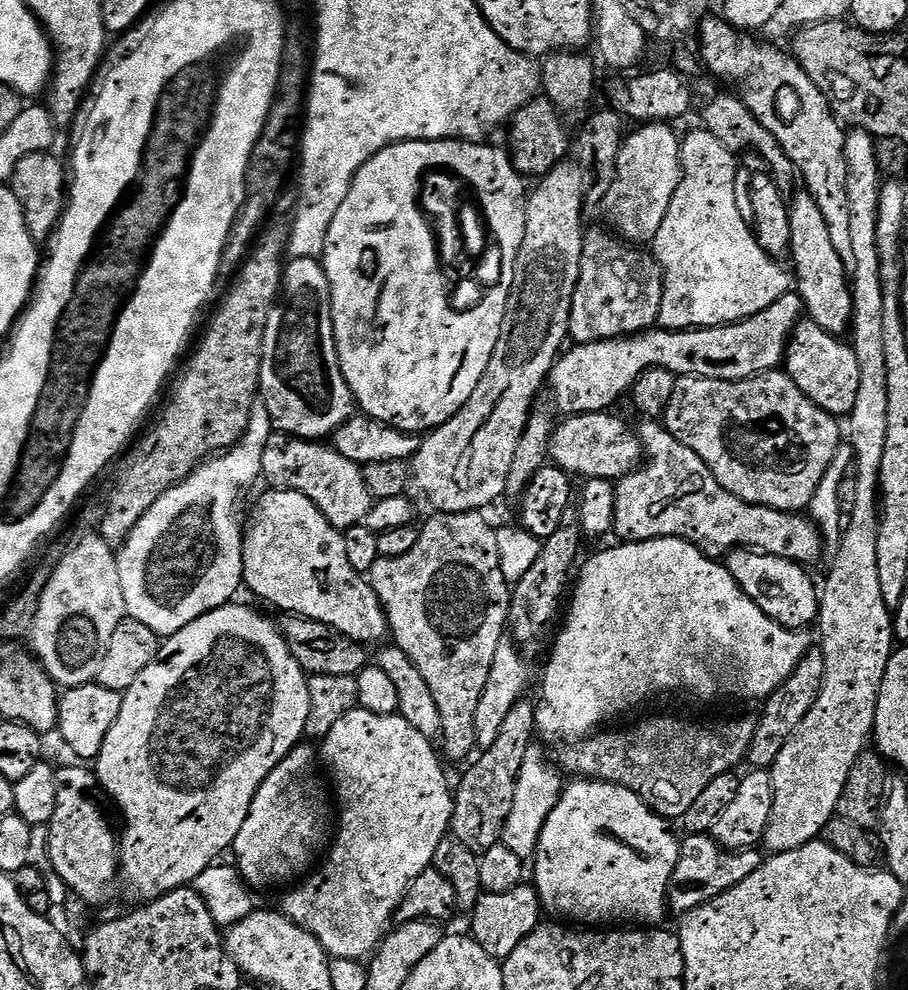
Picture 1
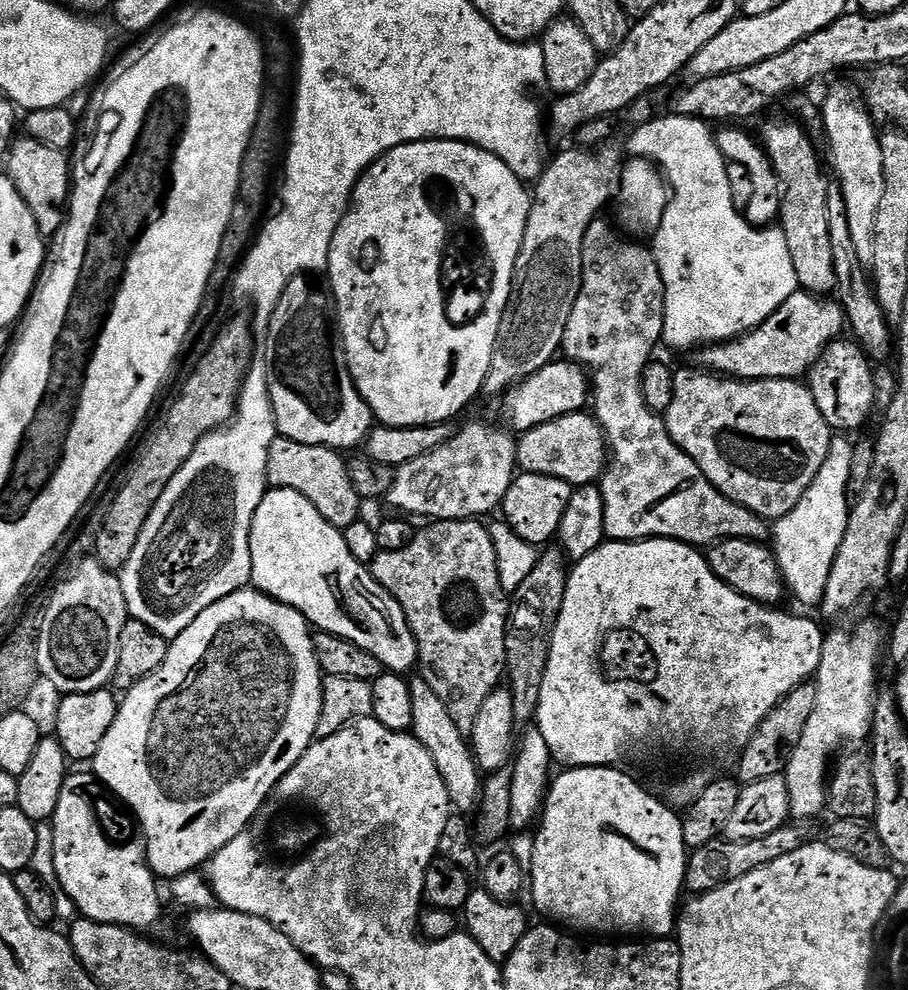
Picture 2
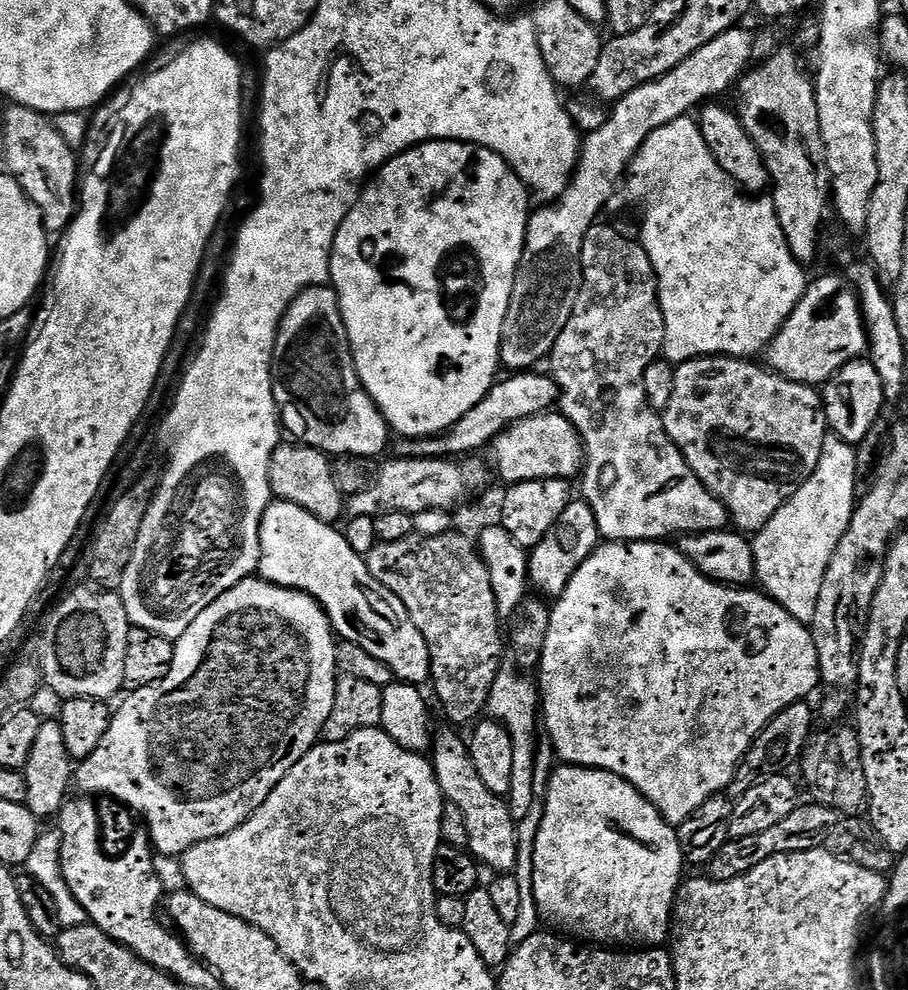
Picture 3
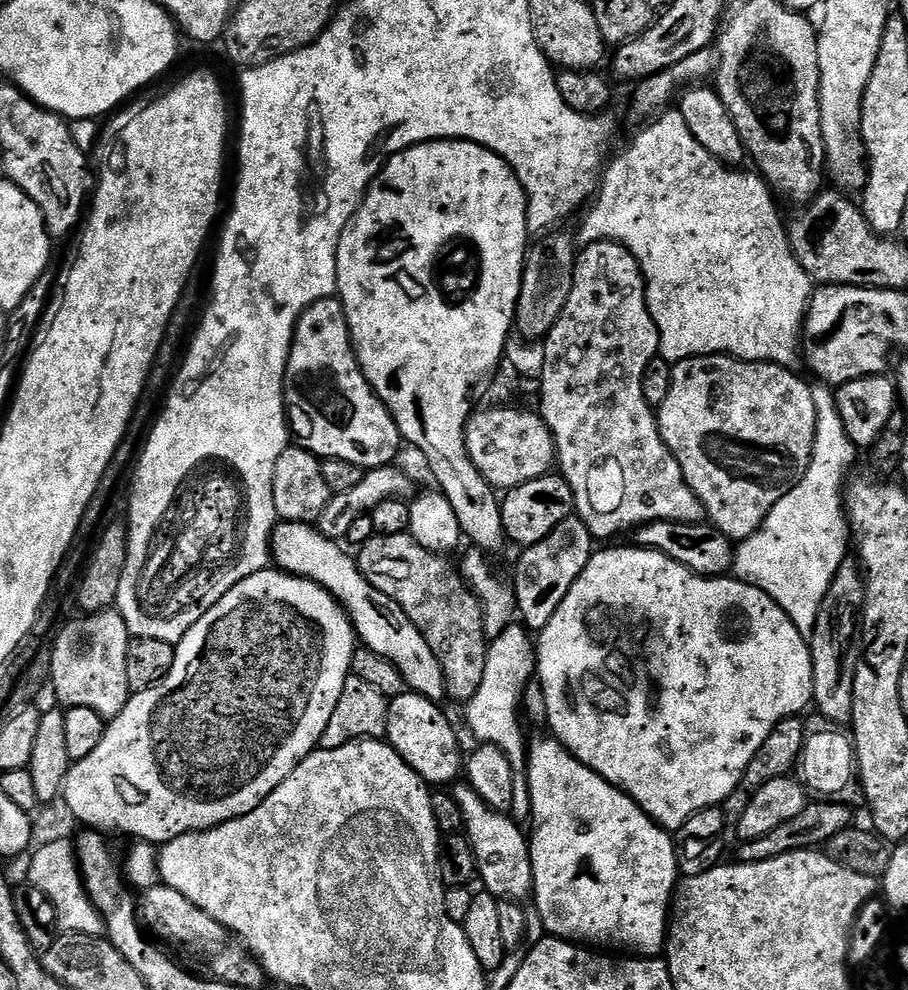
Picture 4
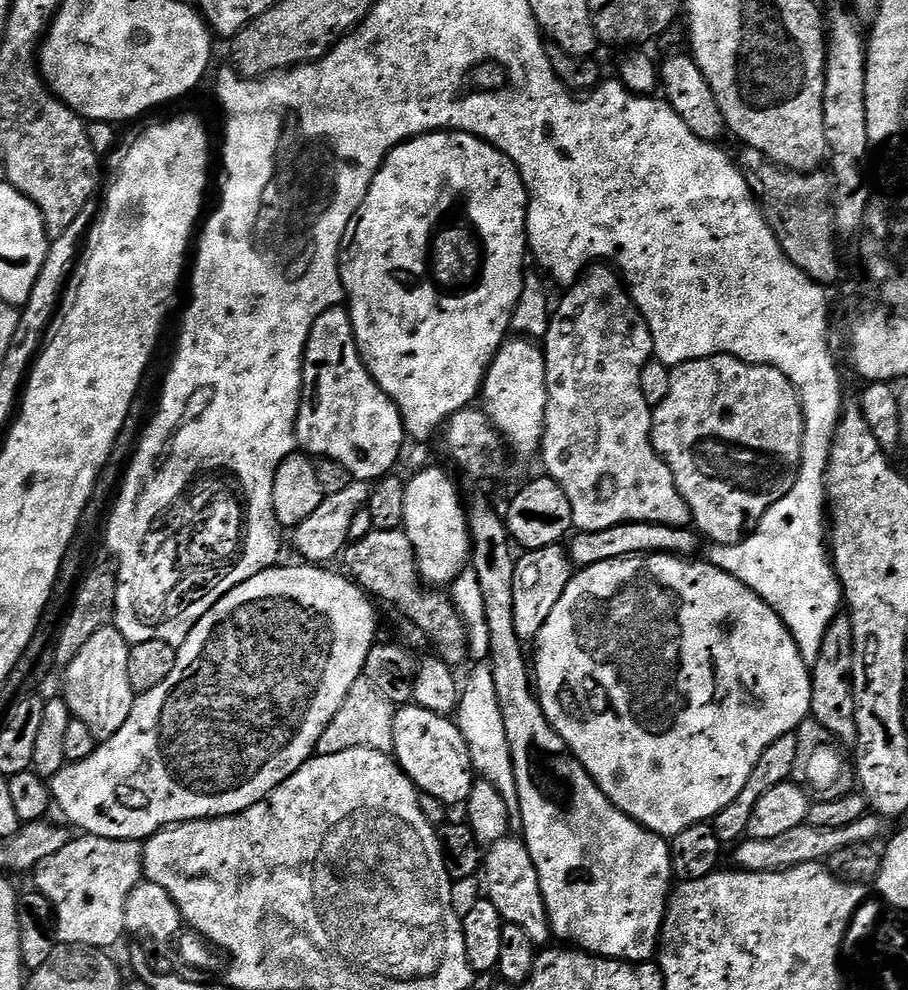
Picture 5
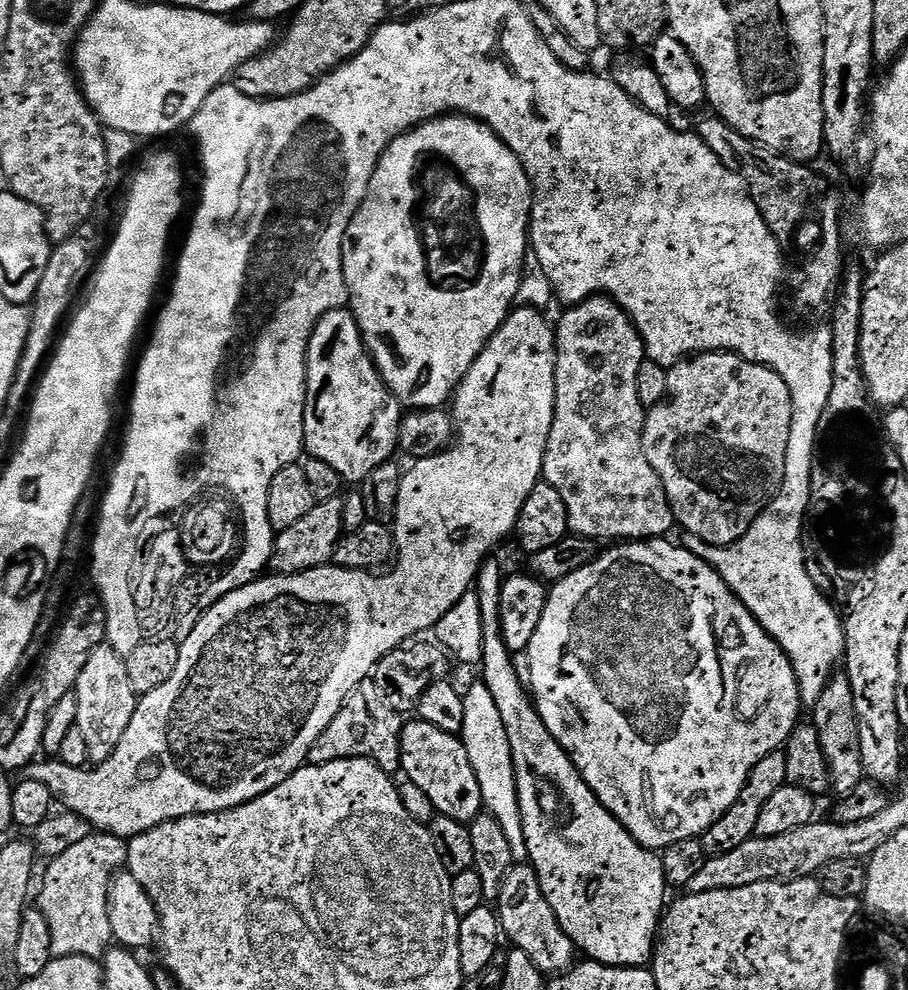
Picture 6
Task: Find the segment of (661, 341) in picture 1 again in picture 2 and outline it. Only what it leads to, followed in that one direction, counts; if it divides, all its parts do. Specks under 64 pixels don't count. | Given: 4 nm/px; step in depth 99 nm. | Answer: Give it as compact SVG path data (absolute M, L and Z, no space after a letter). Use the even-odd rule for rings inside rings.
M798 290L762 326L735 340L709 344L691 353L691 363L701 372L733 380L794 380L807 377L820 355L841 339L845 331L844 309L835 299ZM560 358L555 362L542 366L530 378L521 384L515 384L499 397L500 416L513 433L523 434L542 426L546 422L554 422L563 416L581 411L590 400L590 376L581 365Z

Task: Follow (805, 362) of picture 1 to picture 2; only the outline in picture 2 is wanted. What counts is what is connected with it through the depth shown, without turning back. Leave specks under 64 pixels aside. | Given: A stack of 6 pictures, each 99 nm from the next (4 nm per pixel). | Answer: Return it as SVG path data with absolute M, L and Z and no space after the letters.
M841 338L829 346L806 377L806 386L812 391L818 410L822 410L822 418L826 418L828 425L837 433L852 432L855 428L862 427L876 404L873 365L859 344L855 342L847 344L846 340Z

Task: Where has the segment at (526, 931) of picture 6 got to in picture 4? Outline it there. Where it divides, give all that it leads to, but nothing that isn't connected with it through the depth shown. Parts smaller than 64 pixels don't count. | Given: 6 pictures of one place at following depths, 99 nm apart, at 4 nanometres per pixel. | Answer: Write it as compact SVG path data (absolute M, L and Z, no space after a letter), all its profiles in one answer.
M466 782L457 783L451 793L462 810L462 828L476 859L478 880L484 883L481 884L483 891L495 896L500 902L524 902L527 896L529 899L533 895L532 849L525 829L523 832L520 829L523 827L511 815L495 812L482 802L480 795Z

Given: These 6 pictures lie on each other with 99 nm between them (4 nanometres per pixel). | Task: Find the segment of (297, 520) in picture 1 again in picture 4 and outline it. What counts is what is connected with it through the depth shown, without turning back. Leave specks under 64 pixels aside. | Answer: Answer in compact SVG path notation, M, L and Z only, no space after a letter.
M280 522L272 531L270 556L279 571L313 580L315 584L326 589L352 619L352 626L356 629L359 643L363 647L374 650L374 654L382 654L387 656L390 662L394 662L394 666L398 666L402 674L405 685L411 691L428 700L443 701L446 696L446 682L442 674L442 666L438 658L434 658L434 650L430 650L418 626L414 626L414 622L406 618L398 602L386 598L386 594L379 592L361 574L359 563L353 557L351 560L340 547L337 541L323 536L319 527L312 524Z

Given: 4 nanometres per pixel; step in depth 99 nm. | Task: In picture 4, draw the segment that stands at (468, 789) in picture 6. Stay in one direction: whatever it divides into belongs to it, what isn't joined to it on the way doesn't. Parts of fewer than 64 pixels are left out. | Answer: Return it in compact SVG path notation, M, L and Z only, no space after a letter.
M405 690L388 701L387 743L429 786L448 786L459 781L466 764L462 752L460 756L460 740L440 707L437 701L428 700L411 690Z

